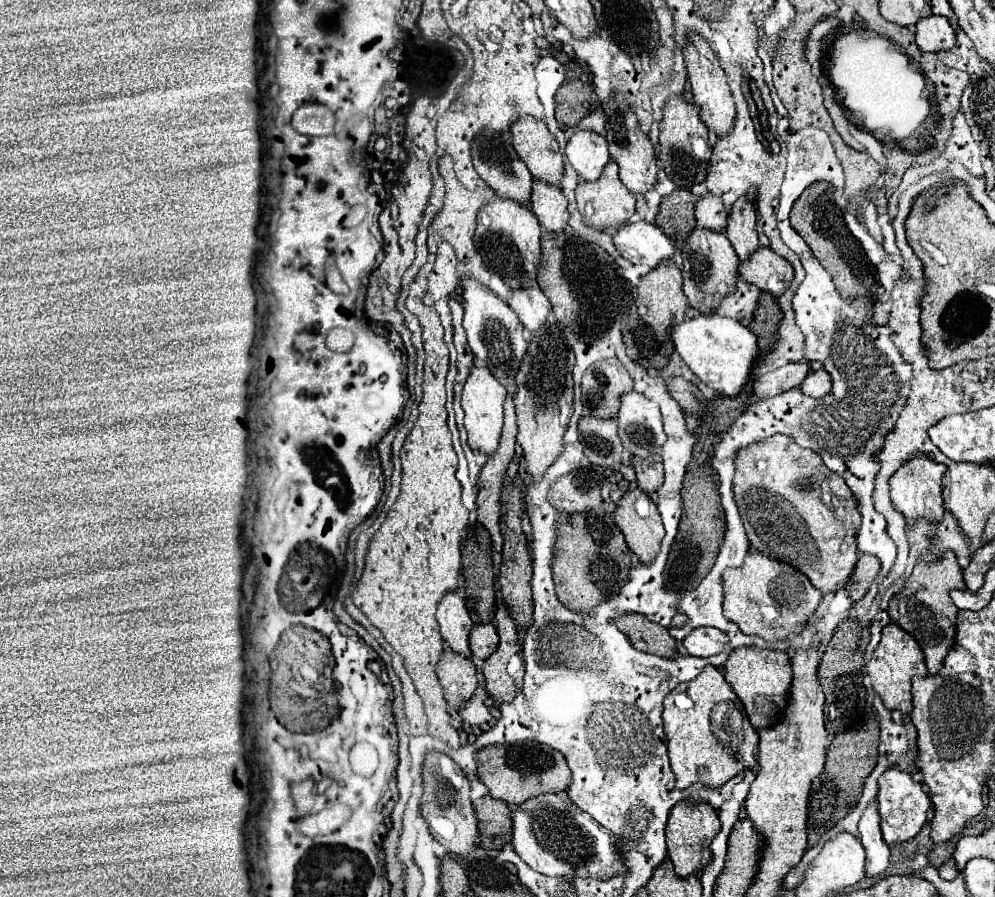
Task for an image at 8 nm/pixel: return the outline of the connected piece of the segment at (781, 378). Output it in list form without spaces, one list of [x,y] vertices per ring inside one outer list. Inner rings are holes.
[[[785,364],[783,368],[775,368],[767,374],[763,374],[761,378],[755,378],[753,382],[753,396],[763,400],[763,398],[771,398],[777,396],[789,388],[797,388],[803,378],[809,372],[809,364]]]

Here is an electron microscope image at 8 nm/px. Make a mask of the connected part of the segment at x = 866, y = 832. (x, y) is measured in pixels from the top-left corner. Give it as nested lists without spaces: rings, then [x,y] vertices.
[[[871,802],[859,822],[859,840],[867,852],[867,876],[877,876],[889,866],[889,846],[881,836],[879,812]]]

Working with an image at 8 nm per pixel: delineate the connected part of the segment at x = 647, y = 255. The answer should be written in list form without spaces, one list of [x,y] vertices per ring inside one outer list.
[[[643,220],[619,226],[613,234],[613,244],[625,260],[649,268],[655,268],[661,260],[671,260],[677,254],[673,242],[663,234],[663,230]]]

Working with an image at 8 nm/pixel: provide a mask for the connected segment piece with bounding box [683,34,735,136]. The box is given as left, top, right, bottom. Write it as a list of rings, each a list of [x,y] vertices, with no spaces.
[[[687,34],[687,46],[683,48],[683,58],[685,58],[687,80],[691,84],[693,100],[701,108],[701,120],[707,124],[711,136],[723,136],[723,134],[727,134],[733,128],[735,102],[733,102],[731,92],[729,92],[723,68],[719,66],[719,60],[715,58],[715,52],[697,34]]]

